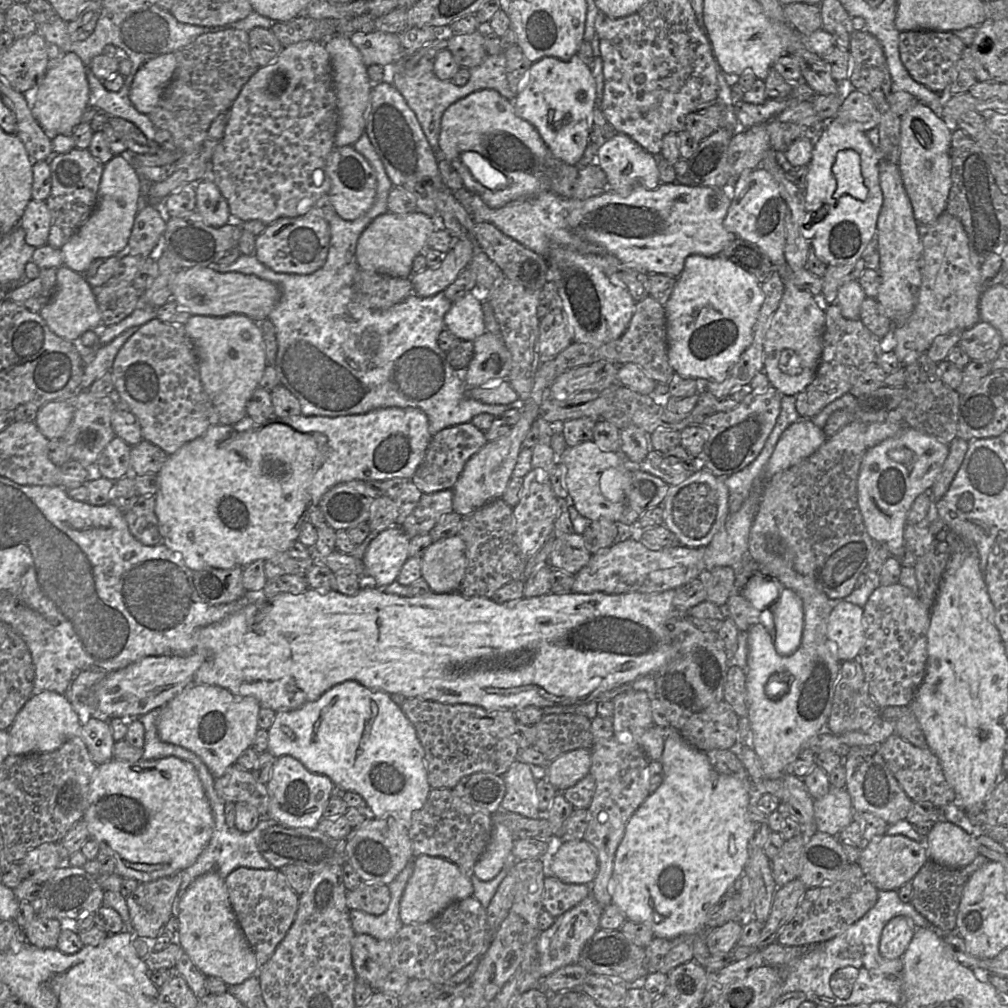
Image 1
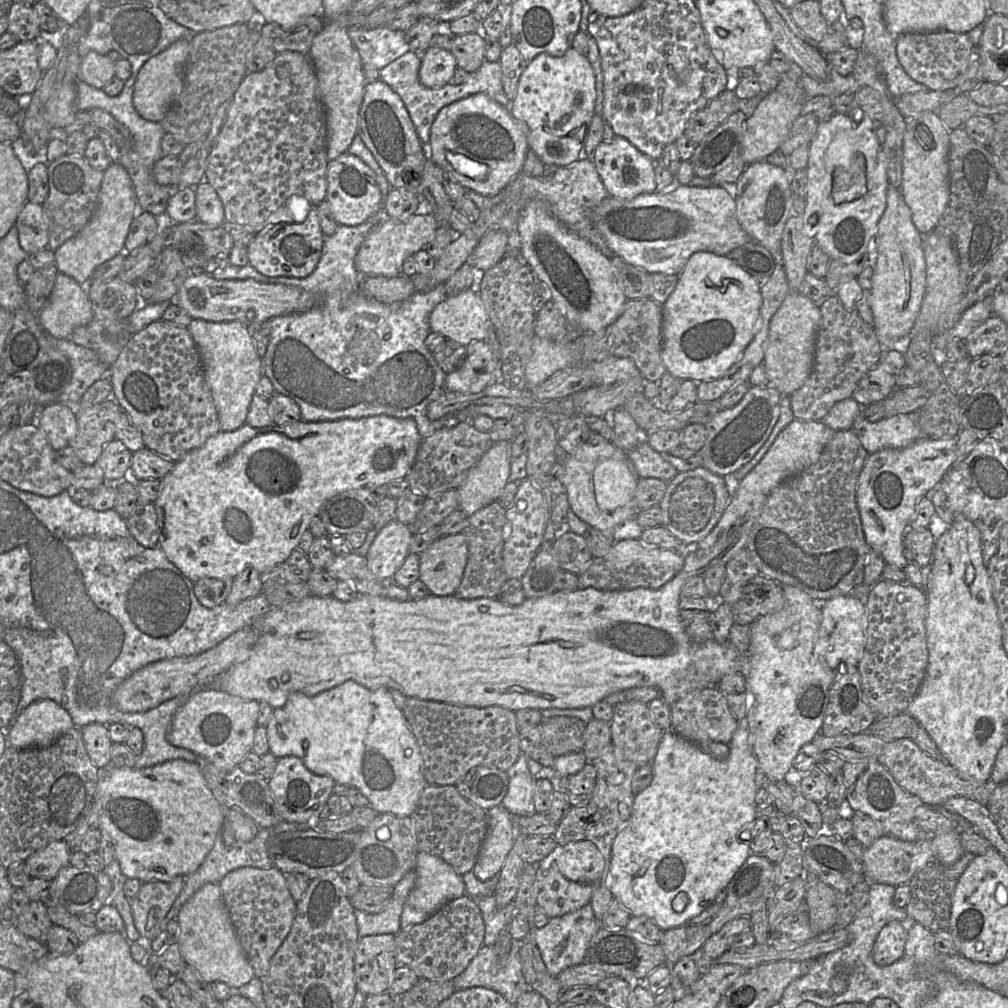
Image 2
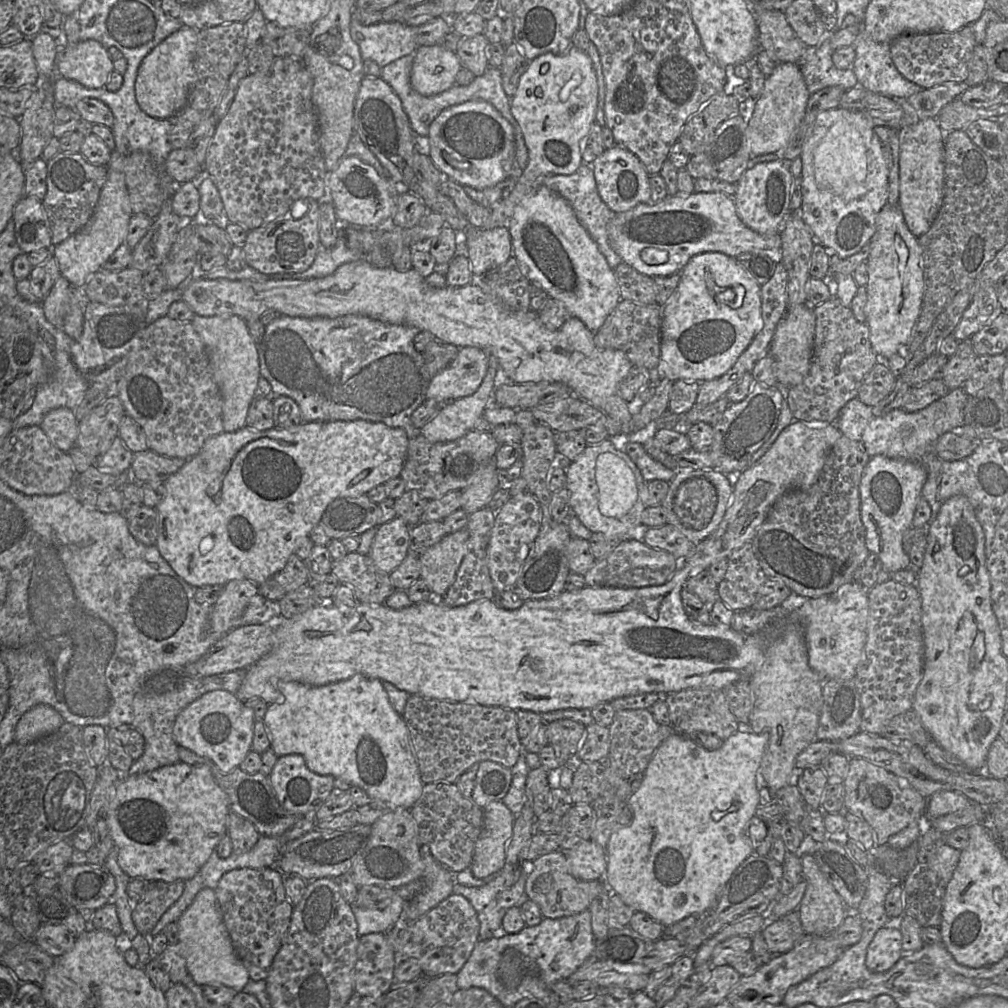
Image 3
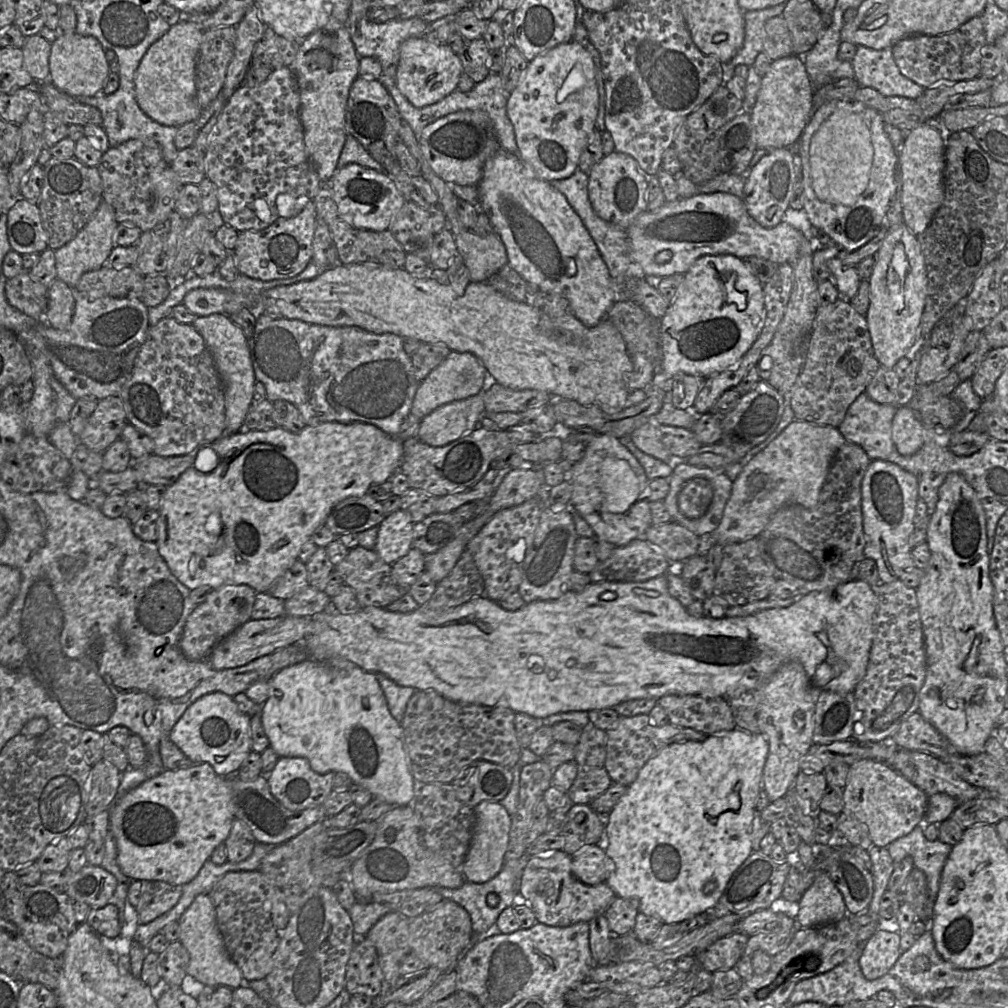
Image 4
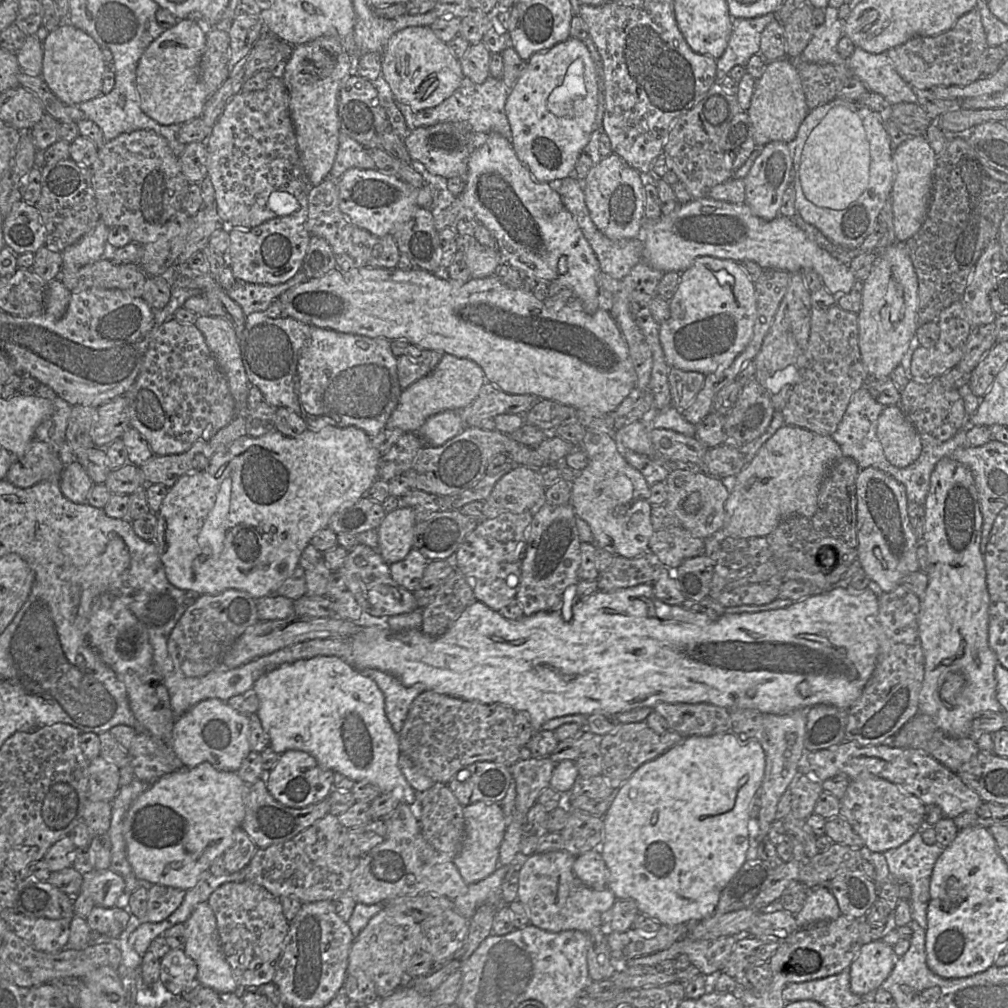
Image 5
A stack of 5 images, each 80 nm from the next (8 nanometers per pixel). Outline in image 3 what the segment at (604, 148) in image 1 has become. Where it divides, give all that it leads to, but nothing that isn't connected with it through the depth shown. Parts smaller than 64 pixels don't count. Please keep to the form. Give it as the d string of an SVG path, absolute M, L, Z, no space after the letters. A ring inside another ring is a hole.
M615 144L605 149L591 166L601 199L615 213L628 211L640 203L648 203L651 195L649 178L640 159L625 147Z

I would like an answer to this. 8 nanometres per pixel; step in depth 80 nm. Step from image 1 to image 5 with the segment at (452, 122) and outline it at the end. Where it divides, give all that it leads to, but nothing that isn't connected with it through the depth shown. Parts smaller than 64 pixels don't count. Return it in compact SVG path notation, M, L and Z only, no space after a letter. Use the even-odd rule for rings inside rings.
M444 122L417 128L409 132L403 142L412 161L422 163L431 174L442 176L445 179L452 177L465 179L471 152L483 144L487 136L486 133L467 132L459 124Z

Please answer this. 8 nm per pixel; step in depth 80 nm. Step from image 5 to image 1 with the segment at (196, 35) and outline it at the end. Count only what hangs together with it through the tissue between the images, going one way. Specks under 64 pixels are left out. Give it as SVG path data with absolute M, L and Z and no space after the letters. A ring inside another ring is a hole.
M167 53L150 59L139 69L129 92L130 101L138 112L148 115L153 111L176 67L176 53Z

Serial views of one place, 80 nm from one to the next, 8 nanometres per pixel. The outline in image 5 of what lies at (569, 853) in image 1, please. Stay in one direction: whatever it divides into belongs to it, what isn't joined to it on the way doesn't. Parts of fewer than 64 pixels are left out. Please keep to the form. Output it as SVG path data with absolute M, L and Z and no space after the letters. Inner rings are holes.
M599 849L576 856L573 872L588 887L602 891L608 888L609 869Z

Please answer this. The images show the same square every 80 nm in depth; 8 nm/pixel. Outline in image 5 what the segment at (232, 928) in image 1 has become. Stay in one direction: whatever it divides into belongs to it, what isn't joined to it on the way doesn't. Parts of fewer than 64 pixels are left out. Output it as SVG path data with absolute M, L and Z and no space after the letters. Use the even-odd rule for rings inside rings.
M208 901L199 903L185 922L185 953L198 967L197 980L217 992L235 992L237 984L223 952L215 914Z

